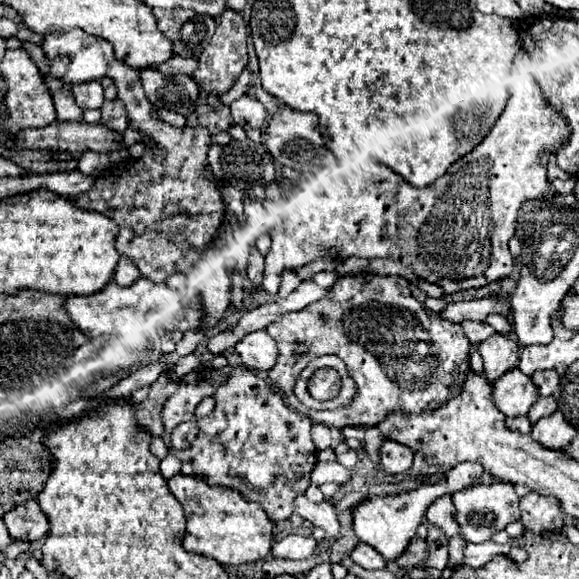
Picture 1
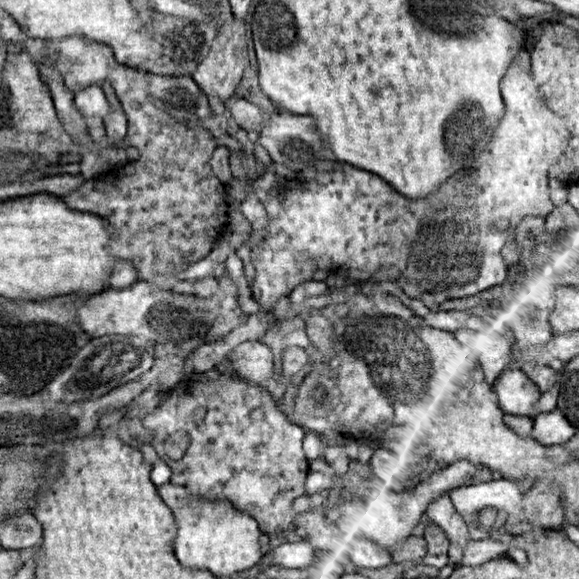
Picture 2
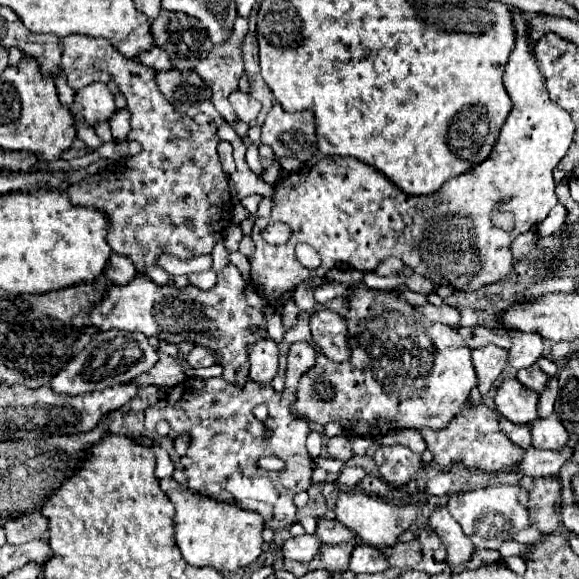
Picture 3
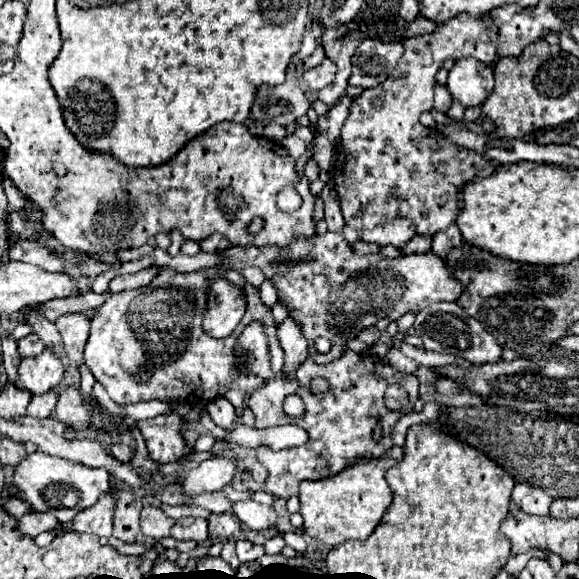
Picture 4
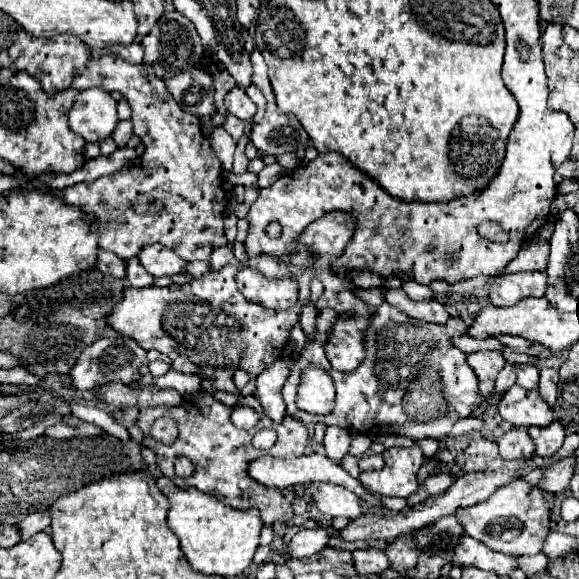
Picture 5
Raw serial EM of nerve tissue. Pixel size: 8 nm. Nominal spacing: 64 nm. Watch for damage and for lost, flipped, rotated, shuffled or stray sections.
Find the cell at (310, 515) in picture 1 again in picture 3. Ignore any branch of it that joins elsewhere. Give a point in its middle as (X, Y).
(332, 532)

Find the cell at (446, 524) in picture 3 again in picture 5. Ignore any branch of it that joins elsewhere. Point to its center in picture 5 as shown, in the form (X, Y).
(471, 553)

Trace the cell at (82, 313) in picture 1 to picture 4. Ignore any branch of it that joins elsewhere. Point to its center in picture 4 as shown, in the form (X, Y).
(334, 294)

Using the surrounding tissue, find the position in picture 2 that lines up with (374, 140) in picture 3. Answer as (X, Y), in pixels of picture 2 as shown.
(370, 146)

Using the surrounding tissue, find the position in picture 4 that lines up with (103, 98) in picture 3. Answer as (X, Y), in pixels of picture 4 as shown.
(460, 69)

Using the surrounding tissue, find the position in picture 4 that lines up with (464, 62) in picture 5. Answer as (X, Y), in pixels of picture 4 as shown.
(99, 30)

